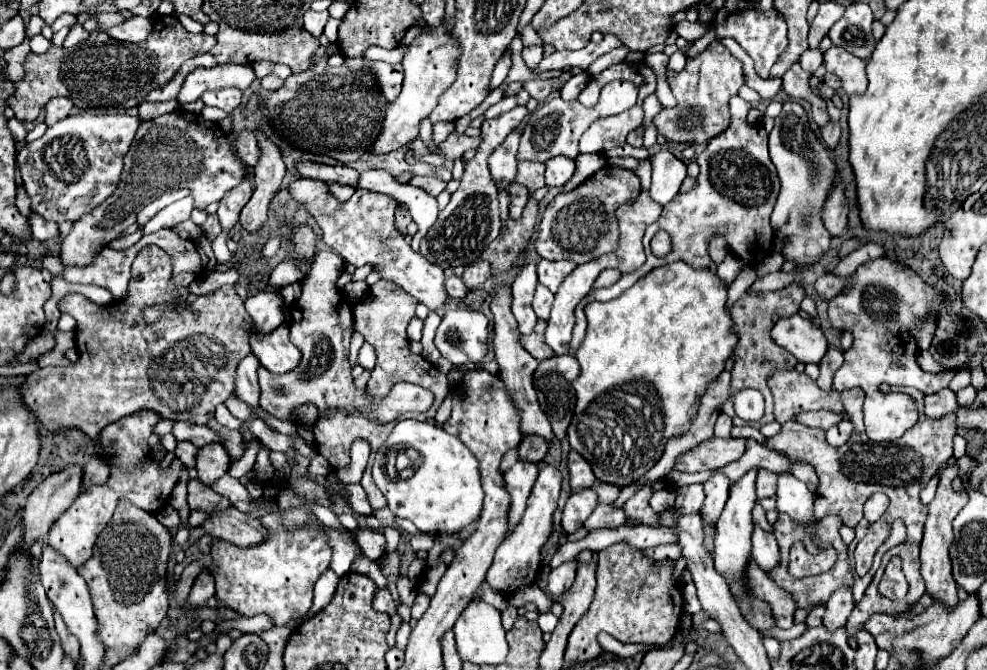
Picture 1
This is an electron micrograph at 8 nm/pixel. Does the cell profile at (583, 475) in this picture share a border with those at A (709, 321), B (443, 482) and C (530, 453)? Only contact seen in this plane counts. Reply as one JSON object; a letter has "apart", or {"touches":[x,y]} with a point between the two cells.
{"A":{"touches":[586,462]},"B":"apart","C":"apart"}

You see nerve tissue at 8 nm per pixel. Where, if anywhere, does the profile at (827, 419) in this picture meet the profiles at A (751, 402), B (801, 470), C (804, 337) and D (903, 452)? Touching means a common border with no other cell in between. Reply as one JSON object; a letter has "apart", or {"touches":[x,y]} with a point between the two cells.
{"A":"apart","B":"apart","C":"apart","D":{"touches":[809,426]}}

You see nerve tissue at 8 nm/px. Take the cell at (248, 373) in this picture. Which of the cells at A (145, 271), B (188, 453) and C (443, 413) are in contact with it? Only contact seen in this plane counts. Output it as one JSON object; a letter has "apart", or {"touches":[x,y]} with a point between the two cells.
{"A":{"touches":[236,370]},"B":"apart","C":"apart"}

